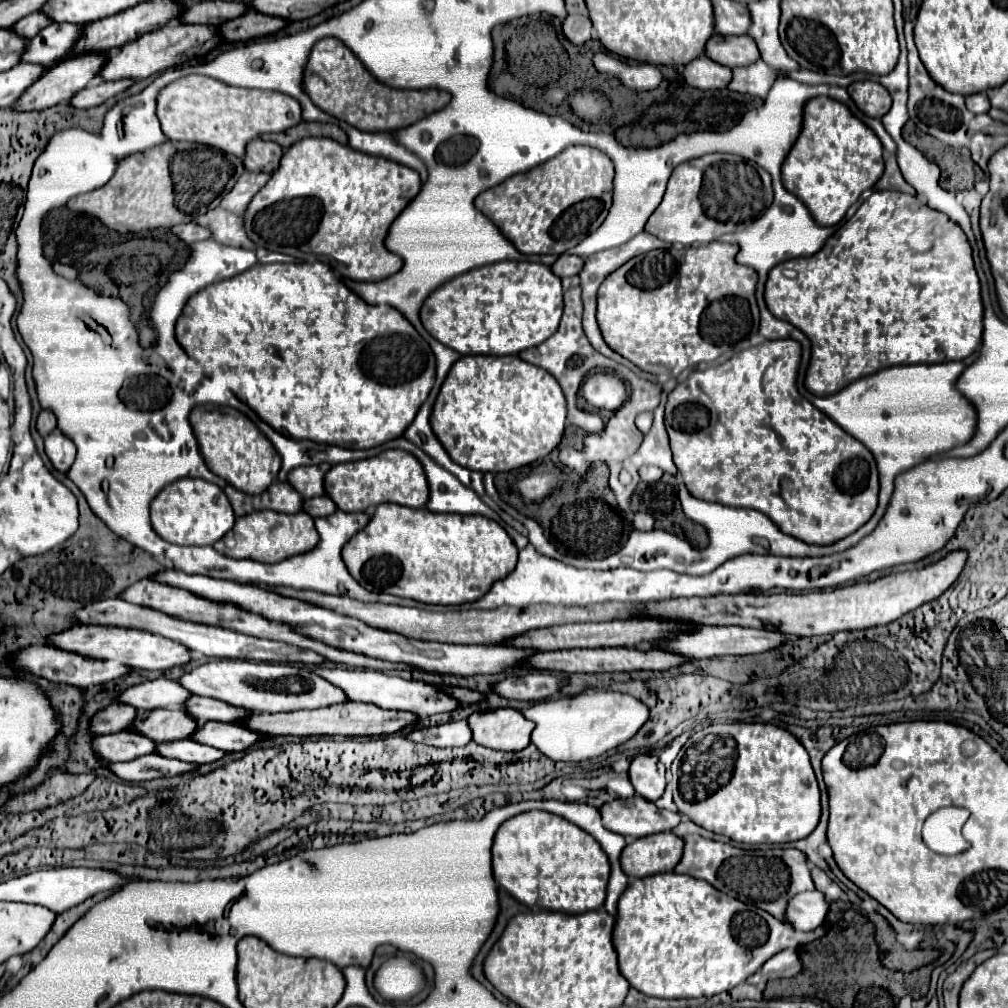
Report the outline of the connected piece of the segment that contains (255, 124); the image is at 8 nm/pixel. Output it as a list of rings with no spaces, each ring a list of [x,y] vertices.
[[[187,75],[167,85],[157,97],[157,117],[171,141],[195,141],[219,147],[237,157],[245,155],[251,139],[263,133],[279,133],[301,123],[301,105],[279,91],[239,89],[205,75]]]

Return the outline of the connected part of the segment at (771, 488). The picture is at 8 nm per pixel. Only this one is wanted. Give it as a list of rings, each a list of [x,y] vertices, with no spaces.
[[[765,341],[735,354],[713,363],[701,363],[695,369],[685,369],[692,370],[689,379],[669,393],[665,427],[671,439],[673,461],[687,489],[697,499],[757,509],[771,517],[783,533],[805,543],[829,545],[851,535],[877,509],[879,471],[873,453],[799,395],[795,385],[801,363],[799,341]]]

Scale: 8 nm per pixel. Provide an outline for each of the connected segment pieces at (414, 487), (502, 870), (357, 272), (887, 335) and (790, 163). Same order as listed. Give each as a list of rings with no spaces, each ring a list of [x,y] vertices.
[[[389,449],[377,457],[339,463],[325,477],[325,491],[341,511],[367,511],[381,503],[397,503],[405,507],[425,507],[429,499],[429,483],[417,457],[401,449]]]
[[[527,811],[505,821],[495,835],[493,843],[493,873],[497,885],[507,889],[519,903],[527,907],[539,907],[559,913],[585,913],[601,909],[605,903],[607,881],[609,881],[609,859],[601,845],[585,833],[581,827],[565,821],[559,815],[547,811]]]
[[[307,137],[305,141],[297,141],[297,145],[291,145],[283,153],[279,169],[249,203],[243,215],[245,231],[257,243],[257,247],[293,257],[301,257],[305,253],[331,255],[347,267],[349,279],[379,281],[403,267],[401,257],[393,255],[385,247],[385,239],[391,223],[419,195],[419,191],[421,179],[415,169],[409,169],[385,157],[361,153],[357,149],[351,149],[349,145],[337,145],[337,141],[329,137]]]
[[[873,191],[873,195],[857,209],[857,213],[845,221],[845,225],[825,241],[823,249],[811,257],[801,257],[793,261],[785,261],[777,267],[771,269],[767,285],[765,285],[765,303],[769,311],[799,327],[813,345],[813,355],[811,355],[811,365],[807,369],[807,379],[805,385],[811,393],[815,395],[833,395],[841,391],[845,385],[853,383],[855,379],[867,377],[877,373],[881,367],[889,365],[905,365],[905,363],[943,363],[943,361],[961,361],[969,357],[981,343],[983,335],[983,301],[981,301],[981,283],[975,271],[973,263],[973,251],[971,245],[963,233],[963,229],[945,217],[945,213],[929,209],[923,201],[919,201],[913,195],[905,195],[901,191]]]
[[[815,97],[805,105],[803,131],[783,163],[783,185],[797,195],[819,225],[837,225],[849,207],[883,175],[883,145],[879,137],[847,105]]]

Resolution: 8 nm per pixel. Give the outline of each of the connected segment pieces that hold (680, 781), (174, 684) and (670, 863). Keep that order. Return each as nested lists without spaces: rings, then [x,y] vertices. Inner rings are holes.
[[[765,723],[711,725],[707,735],[723,735],[735,741],[735,763],[731,779],[717,785],[713,773],[703,771],[703,753],[691,755],[691,739],[675,757],[671,771],[673,799],[681,813],[707,831],[725,835],[737,843],[791,843],[805,839],[819,823],[819,785],[809,763],[809,753],[795,735]],[[691,757],[695,761],[691,763]]]
[[[153,679],[145,681],[141,685],[129,687],[119,701],[129,703],[141,711],[153,711],[153,709],[179,709],[185,705],[185,701],[191,697],[187,689],[181,689],[181,683],[175,679]]]
[[[655,833],[653,837],[641,837],[629,843],[621,853],[621,867],[629,877],[649,877],[661,871],[673,871],[677,861],[681,861],[685,841],[675,833]]]

